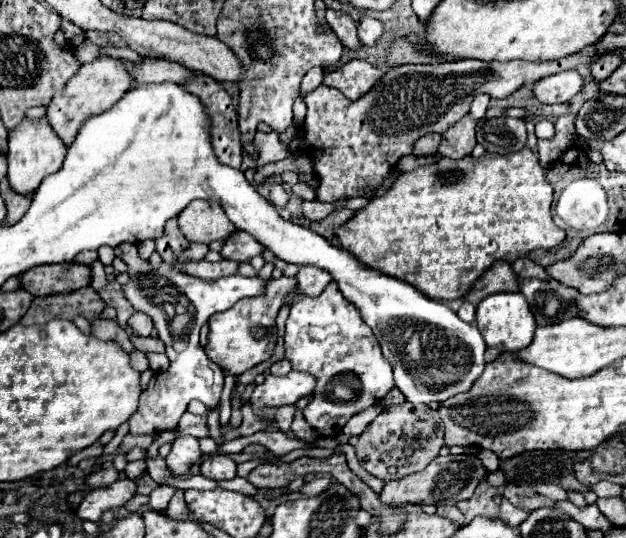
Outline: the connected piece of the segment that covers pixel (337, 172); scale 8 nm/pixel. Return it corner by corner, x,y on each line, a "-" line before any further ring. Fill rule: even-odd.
574,53
556,61
480,61
480,59
462,59
452,63
432,63
432,65
400,65
384,73
380,79
380,85
360,97
358,101
348,101
338,89
320,85
312,93
306,95
306,121
304,121
304,137
310,141
306,145
308,155
314,159
314,171
320,177
320,187
316,191
316,197
320,201
336,201
340,197
358,197
364,193
366,187
376,189
382,179
390,173
390,167
394,167
400,157
412,153
412,145
416,139
420,139
426,133
444,133
452,123
460,121
468,109
470,101
480,95
488,93
494,99
504,99
512,95
516,89
520,89
524,83
536,83
548,75
576,69
578,65
590,65
594,63
602,53

